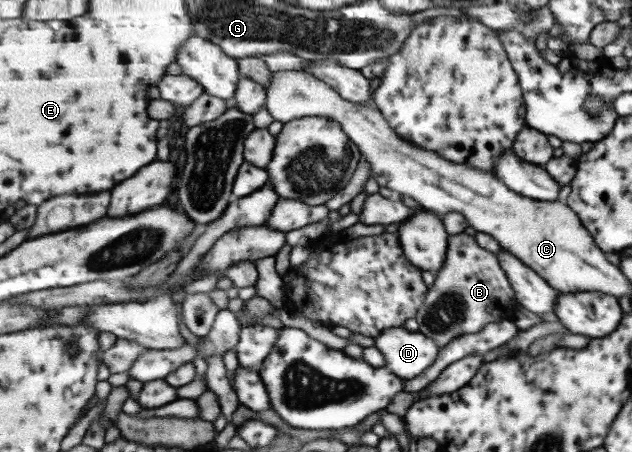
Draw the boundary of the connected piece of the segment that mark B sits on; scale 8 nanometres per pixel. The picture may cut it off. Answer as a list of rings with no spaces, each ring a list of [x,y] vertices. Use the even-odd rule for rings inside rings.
[[[465,232],[452,234],[448,247],[447,265],[428,291],[424,309],[418,313],[419,333],[428,334],[442,349],[459,335],[478,333],[488,323],[514,321],[516,291],[497,254],[480,248],[474,237]]]

